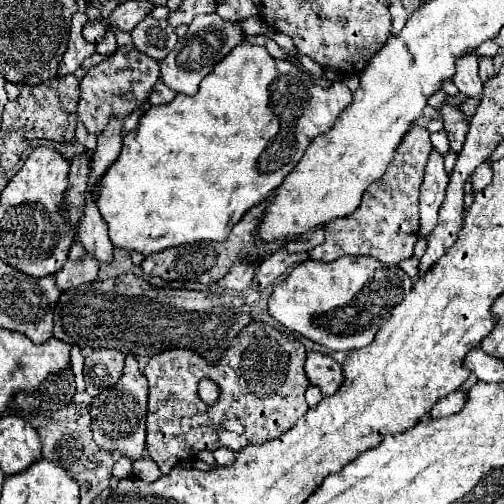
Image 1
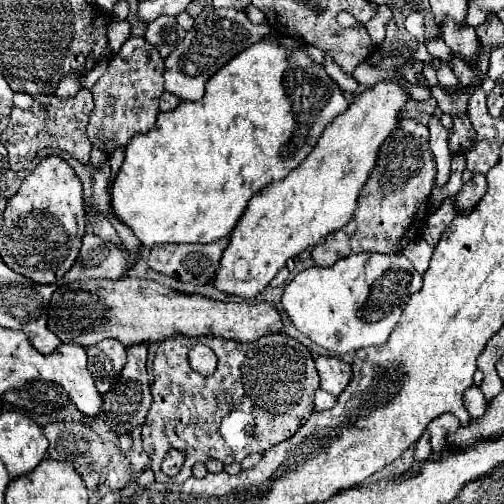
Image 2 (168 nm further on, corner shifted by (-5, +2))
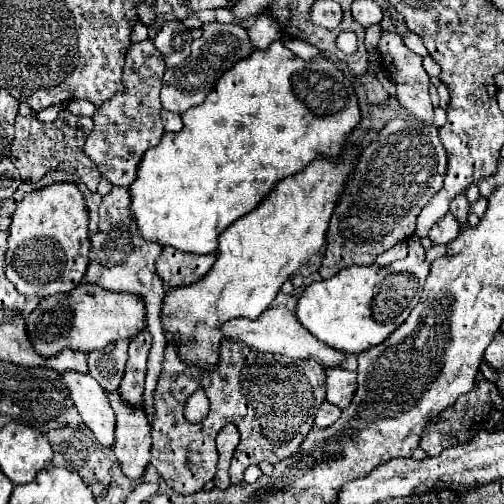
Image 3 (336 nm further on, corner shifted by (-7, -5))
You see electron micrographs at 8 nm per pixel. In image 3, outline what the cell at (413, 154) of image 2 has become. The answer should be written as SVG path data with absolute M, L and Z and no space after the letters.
M393 118L381 132L375 132L371 142L363 148L331 218L327 254L319 274L331 278L347 266L373 264L379 254L411 238L419 212L443 186L445 168L447 154L435 126Z

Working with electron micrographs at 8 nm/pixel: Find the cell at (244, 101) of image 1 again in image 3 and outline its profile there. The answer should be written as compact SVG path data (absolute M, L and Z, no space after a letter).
M275 40L275 44L271 44L271 48L267 48L267 52L259 52L255 50L251 56L247 56L247 60L241 60L239 64L235 64L229 72L225 72L223 78L219 78L219 82L215 84L215 88L207 94L205 102L201 106L195 106L187 112L181 114L183 118L183 130L181 132L165 132L161 142L155 148L149 148L143 156L143 160L139 162L137 168L137 176L135 182L129 186L129 194L131 194L131 210L133 210L133 218L137 222L139 234L145 240L151 242L159 242L161 246L173 246L177 250L183 252L193 252L193 254L209 254L215 252L219 246L219 234L231 226L237 218L245 216L247 212L251 212L273 188L275 182L279 182L281 178L287 178L291 174L301 172L311 160L315 160L317 154L337 154L341 150L341 146L345 144L347 134L359 124L361 114L359 114L359 106L357 106L357 96L353 92L351 82L345 78L345 74L327 58L317 58L317 60L301 60L297 58L285 44L283 40Z

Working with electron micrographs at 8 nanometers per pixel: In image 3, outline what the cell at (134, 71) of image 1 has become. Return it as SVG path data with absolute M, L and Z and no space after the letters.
M151 40L131 44L123 68L123 90L117 92L111 100L105 100L93 116L95 130L89 134L83 150L99 166L99 172L115 186L127 188L135 180L135 170L141 162L141 156L147 148L157 146L165 132L159 118L159 90L163 72L163 54L153 46Z

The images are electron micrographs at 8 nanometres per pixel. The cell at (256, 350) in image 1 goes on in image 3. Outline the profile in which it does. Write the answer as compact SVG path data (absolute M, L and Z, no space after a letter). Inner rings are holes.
M223 340L219 346L219 364L205 374L203 368L187 364L177 354L177 348L177 342L165 348L163 370L153 392L155 414L151 424L151 464L177 494L193 494L215 476L215 438L227 422L233 422L241 434L231 458L231 484L243 484L243 472L251 464L259 464L261 460L275 464L299 452L325 400L325 370L321 364L315 360L291 360L289 356L263 354L237 340ZM199 386L203 386L211 410L203 422L191 424L183 408Z

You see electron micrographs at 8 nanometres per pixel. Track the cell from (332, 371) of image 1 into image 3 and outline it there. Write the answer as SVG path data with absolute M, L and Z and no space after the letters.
M335 366L335 368L325 368L325 376L327 376L327 400L339 406L341 410L347 408L357 386L355 372Z

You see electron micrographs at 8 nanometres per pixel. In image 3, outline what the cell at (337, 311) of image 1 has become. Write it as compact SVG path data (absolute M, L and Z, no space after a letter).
M419 239L409 240L409 254L389 266L355 266L343 268L329 280L309 284L297 302L297 320L323 344L345 352L361 354L395 332L421 298L429 264L425 262L426 250Z

